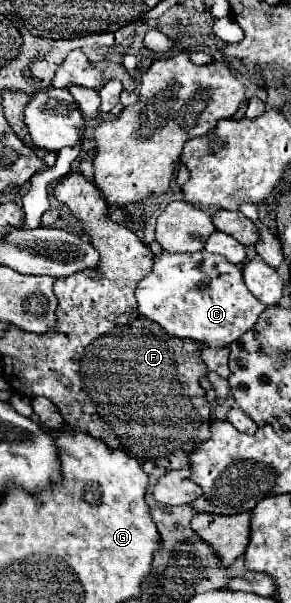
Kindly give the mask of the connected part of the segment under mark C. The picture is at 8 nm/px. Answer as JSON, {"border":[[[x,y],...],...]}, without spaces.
{"border":[[[161,253],[155,257],[153,271],[141,279],[135,291],[139,311],[159,323],[173,337],[189,337],[211,347],[223,347],[249,331],[265,305],[247,289],[241,269],[221,255],[197,253]]]}

